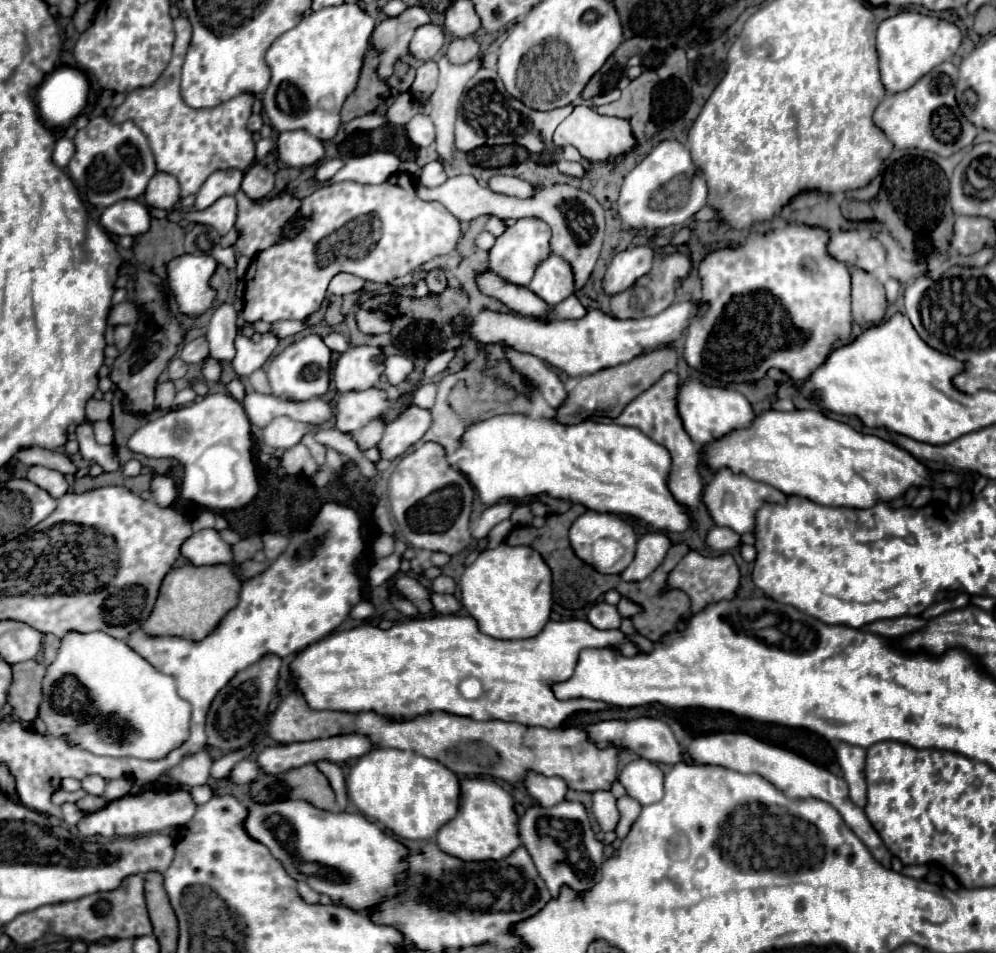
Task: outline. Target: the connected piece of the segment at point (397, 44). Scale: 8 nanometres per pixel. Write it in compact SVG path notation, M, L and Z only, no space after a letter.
M411 6L403 10L399 16L385 18L379 22L371 34L371 46L379 54L377 76L387 82L393 72L395 64L409 54L411 36L407 34L407 26L413 24L413 18L429 18L421 6Z

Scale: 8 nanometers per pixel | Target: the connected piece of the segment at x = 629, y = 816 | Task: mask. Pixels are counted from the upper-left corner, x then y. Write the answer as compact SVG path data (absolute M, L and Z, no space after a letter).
M623 796L623 798L617 800L617 808L621 812L621 822L615 828L615 832L617 832L619 838L625 838L627 832L629 832L629 828L631 828L631 824L635 822L635 818L641 812L641 804L637 804L637 800L633 800L631 796Z

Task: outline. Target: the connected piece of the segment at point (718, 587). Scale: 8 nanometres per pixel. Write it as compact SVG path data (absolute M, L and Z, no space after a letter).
M693 550L673 568L673 572L669 572L669 580L667 580L669 590L677 588L677 590L683 590L689 594L689 598L693 602L693 612L703 610L711 602L717 602L723 598L733 598L737 586L739 586L739 568L737 568L733 556L725 554L719 558L705 558Z

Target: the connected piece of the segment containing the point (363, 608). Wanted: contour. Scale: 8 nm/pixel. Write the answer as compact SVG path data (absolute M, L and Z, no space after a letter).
M361 602L361 604L357 604L351 610L351 616L353 618L359 618L359 620L367 620L369 616L373 616L373 612L375 612L375 606L371 602Z

